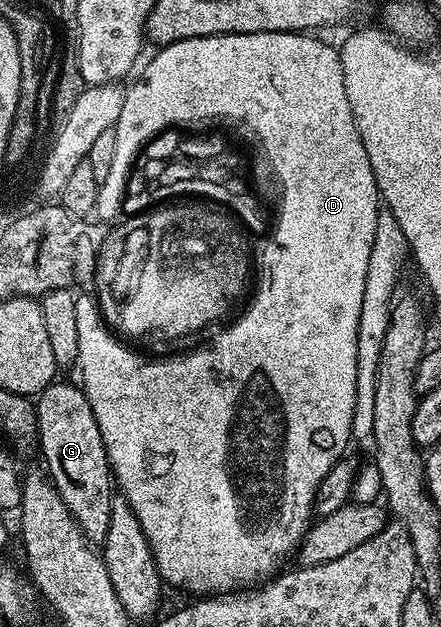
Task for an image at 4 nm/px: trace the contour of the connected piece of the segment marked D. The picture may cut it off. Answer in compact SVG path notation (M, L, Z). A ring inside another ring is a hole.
M263 31L262 33L250 33L249 35L207 35L206 37L198 37L197 39L183 39L177 43L169 43L161 46L160 51L148 63L148 68L144 71L144 76L137 81L131 88L127 88L124 96L124 104L122 105L122 113L118 113L118 121L116 122L116 136L118 137L116 151L114 153L114 162L110 168L110 173L106 177L106 181L100 184L100 192L98 193L98 201L96 202L95 214L101 215L104 219L115 220L116 214L121 214L124 206L124 197L129 190L130 184L128 179L132 175L132 165L136 161L136 155L146 145L146 141L150 141L152 131L160 131L160 126L167 126L168 123L179 124L187 128L209 128L216 129L216 126L221 123L224 127L233 127L238 134L244 139L249 139L252 143L257 143L260 146L262 154L268 158L268 163L272 166L272 171L276 174L276 179L280 182L280 212L277 213L276 219L274 215L274 226L271 228L272 239L276 243L268 243L264 247L264 256L261 257L260 263L258 259L258 275L260 271L260 284L255 284L254 291L257 295L251 296L252 304L248 307L248 312L237 321L233 327L228 327L220 336L217 337L213 343L205 342L203 345L197 346L195 349L173 355L171 357L145 357L143 354L135 355L131 351L131 346L123 347L119 343L117 336L106 326L104 320L101 318L101 312L97 304L97 300L90 294L81 294L76 301L76 308L78 309L78 372L80 371L79 382L82 384L82 390L86 398L90 401L90 409L94 413L94 417L98 421L98 429L102 433L102 441L106 449L106 457L108 458L108 466L111 467L114 476L115 486L118 488L119 494L124 496L124 502L130 505L130 509L134 509L134 517L138 517L138 525L142 525L142 533L146 533L146 541L152 550L152 556L156 562L157 569L160 570L160 578L165 584L168 583L172 587L181 587L184 591L193 591L193 596L196 597L224 597L229 593L240 593L245 589L255 588L257 585L263 585L273 578L285 566L283 565L287 559L299 548L301 541L304 540L304 534L307 533L310 524L314 519L314 504L316 501L316 490L318 485L322 485L322 477L326 477L326 473L330 473L330 469L337 461L345 454L344 451L348 447L348 438L352 435L352 418L356 415L356 406L358 400L356 397L356 354L358 353L358 321L362 313L362 293L366 293L366 269L370 265L370 249L374 241L374 233L378 225L378 217L382 210L382 200L380 198L380 190L374 181L374 169L370 169L370 157L366 157L366 145L362 145L362 137L358 133L358 125L354 125L354 113L350 113L350 101L346 101L346 85L342 81L342 65L340 64L340 53L335 46L331 47L328 43L323 43L320 39L315 39L317 36L312 33L304 33L299 37L295 31Z

